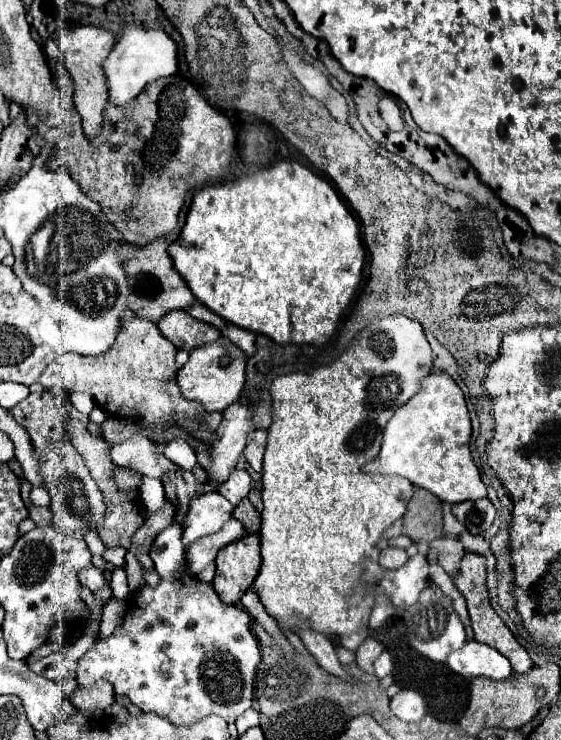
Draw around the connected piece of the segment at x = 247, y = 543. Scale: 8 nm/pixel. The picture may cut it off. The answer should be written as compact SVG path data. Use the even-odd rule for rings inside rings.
M247 535L245 539L239 539L237 543L221 549L215 563L217 571L213 587L223 603L235 605L243 597L243 593L253 585L259 573L259 537Z

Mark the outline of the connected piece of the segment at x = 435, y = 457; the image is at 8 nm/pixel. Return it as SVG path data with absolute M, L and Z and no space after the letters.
M431 373L423 379L421 391L395 411L385 427L381 453L363 467L367 473L401 475L415 487L427 489L439 497L443 503L477 501L487 495L487 489L473 463L469 441L471 421L463 391L449 375Z

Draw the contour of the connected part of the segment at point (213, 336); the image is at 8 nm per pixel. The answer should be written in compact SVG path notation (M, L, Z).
M171 311L157 323L157 327L165 339L169 339L177 349L185 351L213 343L221 337L221 331L217 327L197 321L187 311Z

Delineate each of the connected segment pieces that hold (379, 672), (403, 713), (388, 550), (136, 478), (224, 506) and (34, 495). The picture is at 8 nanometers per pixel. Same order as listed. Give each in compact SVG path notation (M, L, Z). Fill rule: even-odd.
M383 651L383 653L377 657L373 669L375 669L375 671L373 671L375 677L377 677L377 679L383 679L385 675L389 675L389 673L393 671L393 657L391 657L387 651Z
M401 689L391 699L391 711L403 721L419 721L425 715L425 699L413 689Z
M385 547L381 549L381 555L379 555L379 565L385 569L385 571L395 571L399 569L401 565L407 563L407 553L405 549L399 549L399 547Z
M117 467L115 469L115 481L117 481L117 487L123 489L123 491L131 491L135 493L141 485L141 475L139 473L133 473L131 469L121 469Z
M211 491L205 495L197 495L189 503L189 511L183 519L183 547L187 549L193 541L219 531L223 523L231 519L231 515L233 507L221 493Z
M33 489L31 491L31 503L34 506L49 507L50 500L50 495L45 489Z

